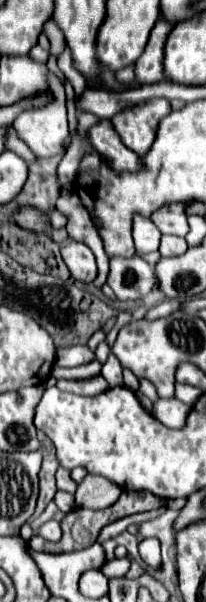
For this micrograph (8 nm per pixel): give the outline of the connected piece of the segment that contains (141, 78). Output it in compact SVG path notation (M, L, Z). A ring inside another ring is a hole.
M158 20L156 26L152 28L146 50L136 60L136 70L134 72L136 72L136 82L140 86L164 80L162 56L164 56L164 42L166 42L166 36L168 36L170 30L172 30L172 24L168 24L166 20Z

